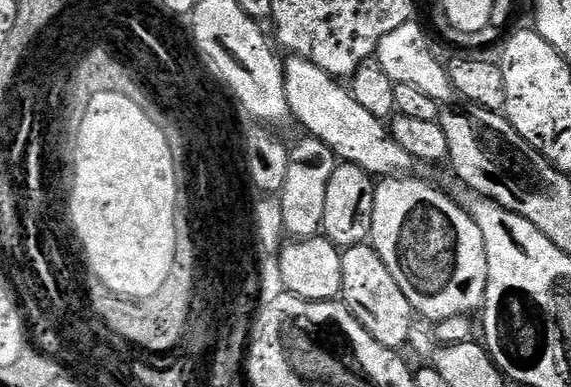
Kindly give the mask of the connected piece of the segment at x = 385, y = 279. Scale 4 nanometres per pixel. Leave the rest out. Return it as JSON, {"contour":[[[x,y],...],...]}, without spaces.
{"contour":[[[370,243],[354,244],[352,248],[342,249],[341,282],[342,303],[355,315],[357,322],[361,322],[361,326],[365,326],[365,330],[369,330],[369,334],[381,342],[381,346],[402,349],[408,343],[413,309],[409,298],[401,294],[401,286],[393,282],[393,274],[389,274],[385,262],[381,262]]]}

